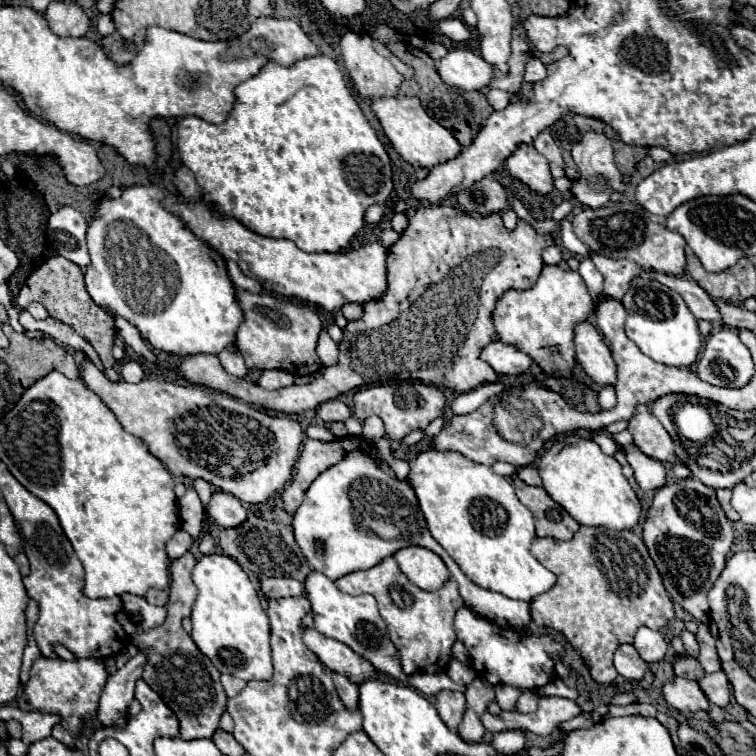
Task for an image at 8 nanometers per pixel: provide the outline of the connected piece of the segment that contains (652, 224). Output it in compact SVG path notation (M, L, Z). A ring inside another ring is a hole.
M620 201L610 203L600 209L580 209L574 213L572 227L576 237L590 247L592 253L600 253L610 259L628 257L634 259L638 265L646 269L664 271L670 275L682 275L686 267L684 247L686 241L678 235L666 229L662 223L658 223L644 207L640 207L636 201Z

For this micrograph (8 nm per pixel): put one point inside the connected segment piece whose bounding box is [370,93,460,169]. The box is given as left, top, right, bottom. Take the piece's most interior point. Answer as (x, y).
(419, 140)

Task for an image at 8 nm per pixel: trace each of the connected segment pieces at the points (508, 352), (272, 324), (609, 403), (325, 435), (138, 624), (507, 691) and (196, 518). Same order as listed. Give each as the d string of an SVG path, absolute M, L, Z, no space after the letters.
M500 341L486 345L480 351L480 359L500 375L520 375L532 365L532 359L526 353L520 353L518 349L512 349L512 345L504 345Z
M236 289L236 299L244 313L244 321L238 327L234 343L248 369L282 369L302 377L324 367L316 355L316 341L322 321L310 307L294 305L268 293L254 295L244 289Z
M604 387L598 395L598 403L602 409L612 409L616 405L616 393L614 387Z
M310 425L310 427L306 429L306 433L308 433L310 439L316 439L316 441L324 441L324 443L328 443L328 441L336 441L336 435L332 435L328 427Z
M124 593L122 603L124 607L118 613L118 621L128 635L136 631L144 631L144 629L154 629L162 625L166 619L166 609L150 605L144 597Z
M498 685L498 687L496 687L498 705L500 705L504 711L514 711L514 705L516 705L516 699L520 697L520 693L522 693L522 689L518 689L518 687Z
M188 489L186 495L178 501L178 517L182 521L182 527L190 533L194 543L200 543L202 537L202 517L204 517L204 507L198 499L198 493L194 489Z

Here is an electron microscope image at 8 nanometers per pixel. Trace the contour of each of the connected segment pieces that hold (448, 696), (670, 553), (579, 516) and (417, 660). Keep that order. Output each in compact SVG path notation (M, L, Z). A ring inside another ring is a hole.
M440 691L434 697L434 705L436 711L440 713L440 719L448 725L448 729L452 729L456 733L458 723L462 721L464 709L466 709L466 697L460 691Z
M688 477L656 489L644 527L644 543L654 559L664 587L674 603L684 607L696 621L708 623L710 609L706 593L726 565L726 555L734 541L734 531L726 519L716 491L702 481Z
M566 435L558 439L538 461L540 477L548 495L560 503L568 515L586 527L610 527L614 531L634 529L642 515L640 499L622 475L622 465L602 453L602 449L580 435Z
M388 557L366 571L354 571L336 581L336 587L348 595L362 595L370 593L378 601L380 615L388 623L388 631L392 643L398 647L402 669L408 675L414 673L438 673L448 665L452 659L452 645L456 641L454 633L454 615L456 609L464 605L460 601L460 593L456 583L450 579L440 591L422 591L420 587L412 585L408 577L400 571L394 557Z

